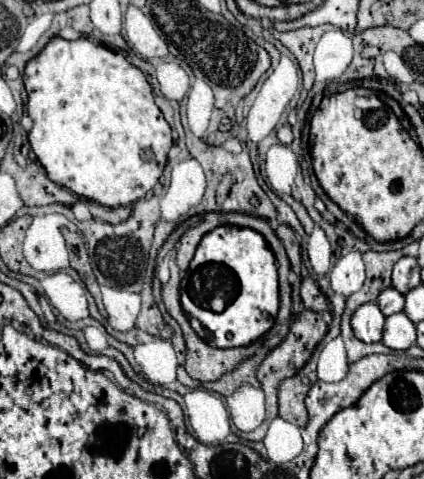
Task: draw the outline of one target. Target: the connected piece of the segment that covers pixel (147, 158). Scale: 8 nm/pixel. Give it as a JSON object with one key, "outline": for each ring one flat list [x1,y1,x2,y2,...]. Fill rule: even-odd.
{"outline":[[54,37,28,61,24,87,28,93,26,113,34,121,34,127,28,133,30,147,54,183,104,207,132,205,154,189,172,147,170,125,156,107,146,77,138,67,130,65,124,55,110,51,104,45,96,45,90,39,66,41]]}

